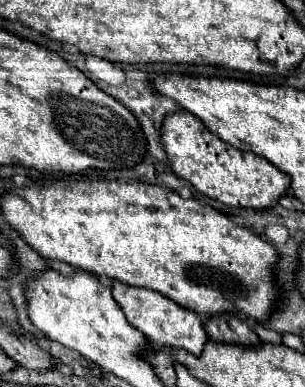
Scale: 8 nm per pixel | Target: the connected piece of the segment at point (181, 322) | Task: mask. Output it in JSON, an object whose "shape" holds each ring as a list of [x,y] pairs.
{"shape":[[[113,281],[111,293],[113,293],[113,299],[119,303],[121,311],[125,313],[127,321],[135,329],[139,329],[153,347],[169,345],[169,347],[175,347],[175,349],[187,349],[193,355],[199,355],[203,351],[203,345],[209,337],[203,331],[203,317],[201,315],[177,305],[175,301],[163,297],[157,291],[131,287],[131,285],[125,285],[121,281]]]}

